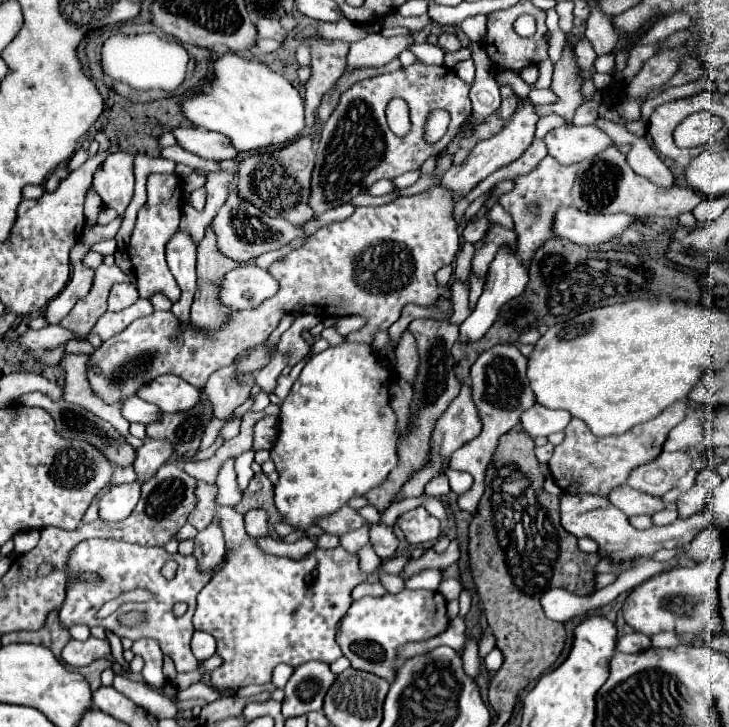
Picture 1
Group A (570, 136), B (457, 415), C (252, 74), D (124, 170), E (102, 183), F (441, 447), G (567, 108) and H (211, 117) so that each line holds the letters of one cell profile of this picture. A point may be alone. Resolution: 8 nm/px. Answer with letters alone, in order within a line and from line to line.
A
B F
C H
D E
G

